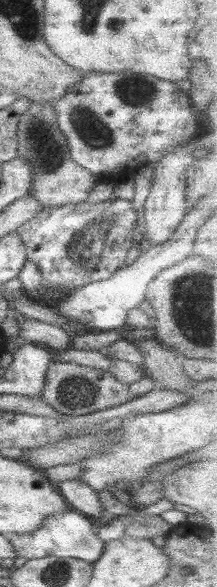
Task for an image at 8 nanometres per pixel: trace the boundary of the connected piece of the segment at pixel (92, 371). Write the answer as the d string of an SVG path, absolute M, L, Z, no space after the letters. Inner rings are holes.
M62 361L47 366L40 399L60 414L80 416L127 402L131 398L128 388L128 384L118 382L112 373L98 367Z

